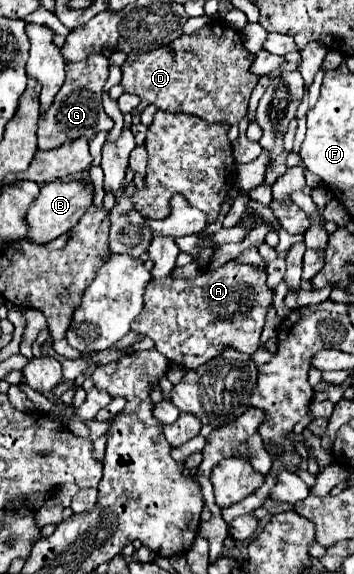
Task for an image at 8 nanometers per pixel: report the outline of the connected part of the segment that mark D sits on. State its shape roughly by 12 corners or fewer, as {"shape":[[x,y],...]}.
{"shape":[[225,22],[123,64],[127,94],[239,124],[259,82]]}

